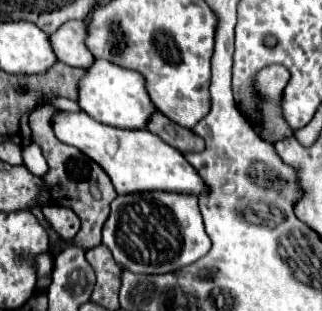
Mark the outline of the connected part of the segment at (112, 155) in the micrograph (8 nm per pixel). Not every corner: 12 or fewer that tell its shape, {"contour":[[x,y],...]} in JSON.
{"contour":[[53,117],[57,139],[97,161],[119,195],[207,195],[181,151],[151,131]]}

